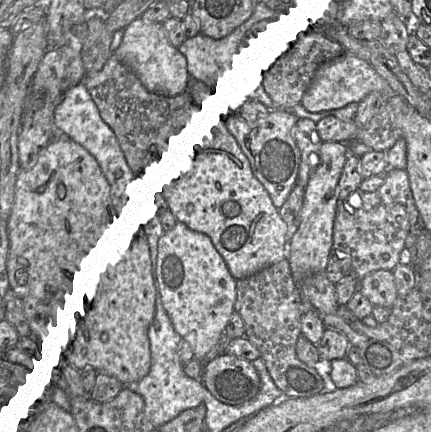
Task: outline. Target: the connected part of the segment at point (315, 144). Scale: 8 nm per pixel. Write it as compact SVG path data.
M298 118L293 127L293 137L299 151L299 167L296 184L305 188L312 171L318 164L321 139L316 123L307 118Z

